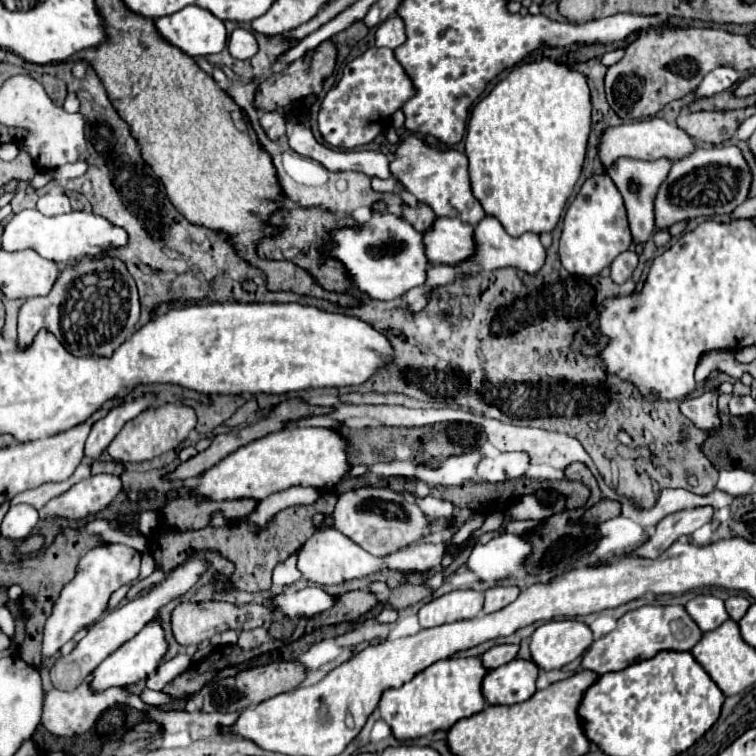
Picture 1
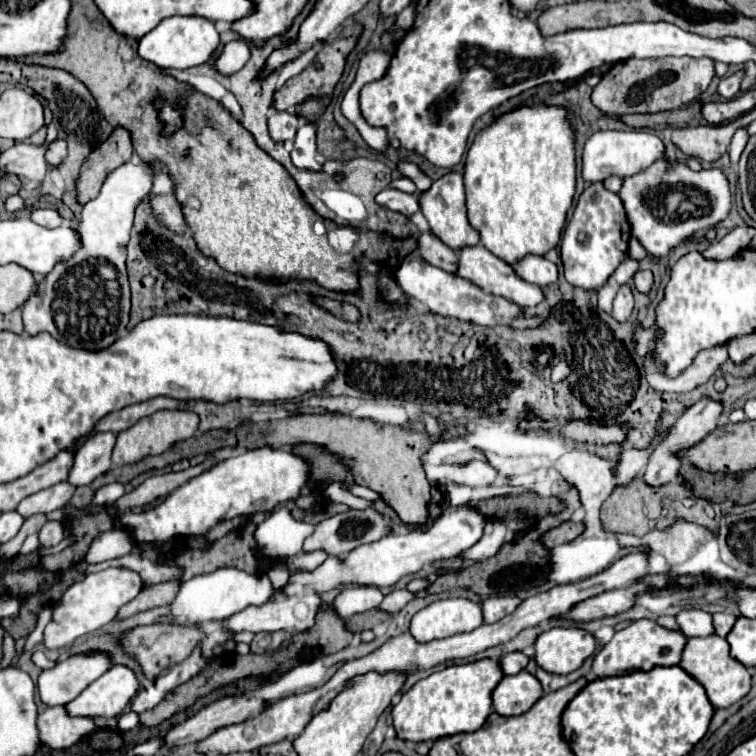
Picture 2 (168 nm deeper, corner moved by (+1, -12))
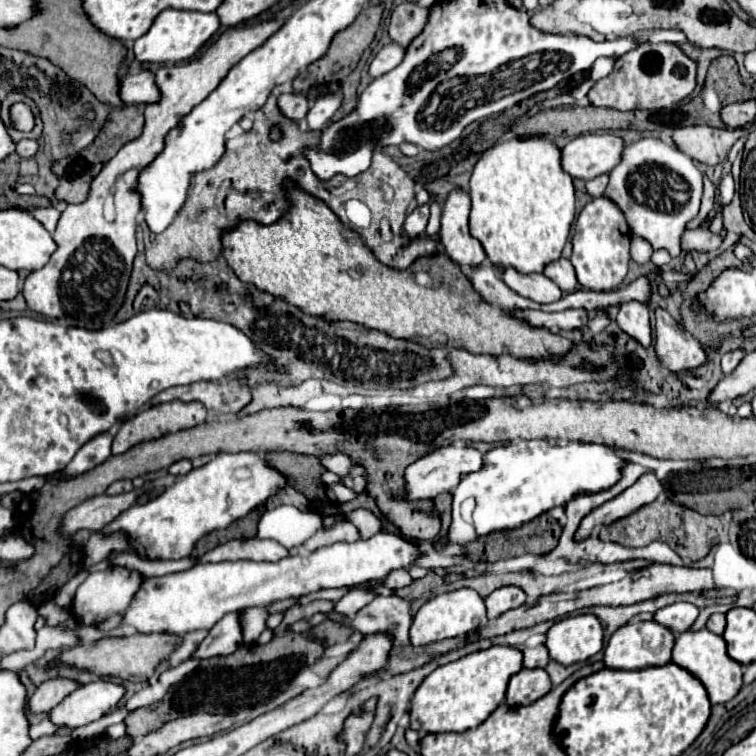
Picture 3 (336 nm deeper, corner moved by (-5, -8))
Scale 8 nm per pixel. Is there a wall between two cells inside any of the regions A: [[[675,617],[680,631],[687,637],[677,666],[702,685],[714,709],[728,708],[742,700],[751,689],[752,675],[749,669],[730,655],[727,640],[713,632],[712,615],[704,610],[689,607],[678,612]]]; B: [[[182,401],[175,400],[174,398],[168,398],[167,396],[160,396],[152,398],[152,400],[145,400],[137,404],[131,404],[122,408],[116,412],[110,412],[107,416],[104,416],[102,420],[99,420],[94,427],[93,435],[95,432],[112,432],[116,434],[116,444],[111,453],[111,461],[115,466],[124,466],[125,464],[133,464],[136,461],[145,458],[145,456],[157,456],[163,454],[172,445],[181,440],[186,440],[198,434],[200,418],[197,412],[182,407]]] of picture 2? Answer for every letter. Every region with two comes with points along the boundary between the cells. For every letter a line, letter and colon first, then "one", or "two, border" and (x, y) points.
A: two, border (714, 634), (700, 636), (687, 637)
B: two, border (182, 407), (159, 409), (149, 415), (145, 415), (117, 435)

